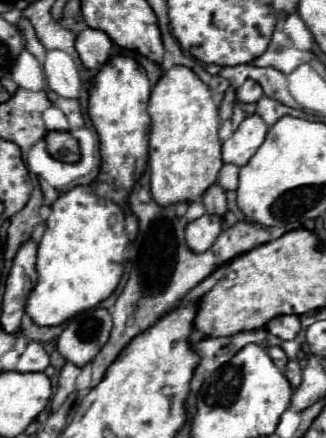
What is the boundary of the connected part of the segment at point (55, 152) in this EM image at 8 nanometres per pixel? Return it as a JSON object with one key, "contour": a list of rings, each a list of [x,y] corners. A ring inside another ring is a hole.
{"contour":[[[48,131],[44,141],[46,141],[48,153],[54,159],[66,161],[66,163],[74,163],[74,161],[80,159],[78,141],[68,131]]]}

